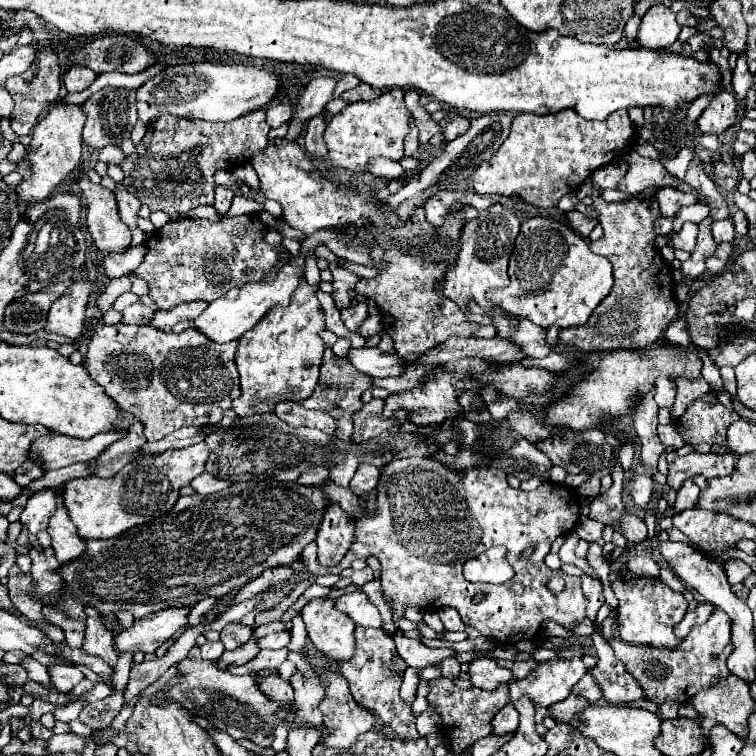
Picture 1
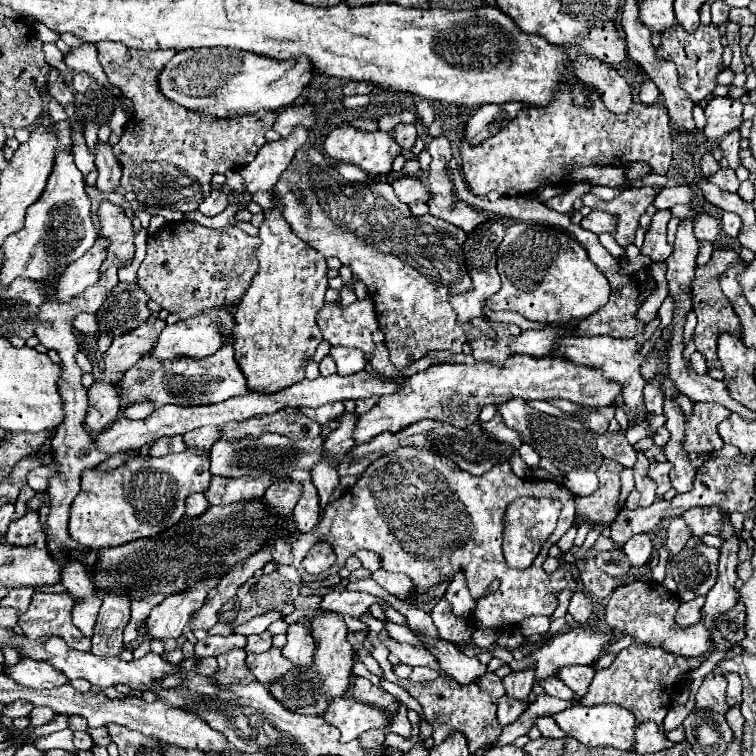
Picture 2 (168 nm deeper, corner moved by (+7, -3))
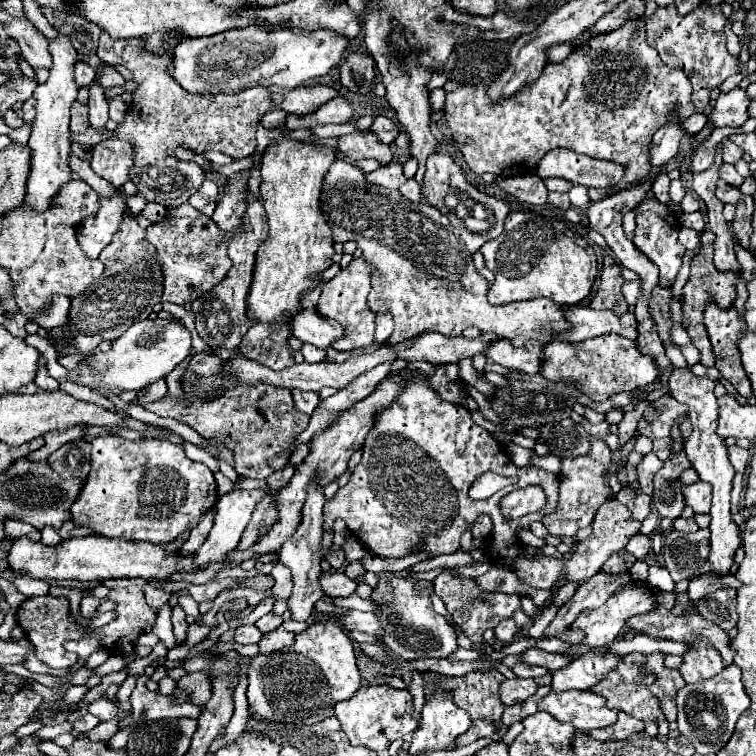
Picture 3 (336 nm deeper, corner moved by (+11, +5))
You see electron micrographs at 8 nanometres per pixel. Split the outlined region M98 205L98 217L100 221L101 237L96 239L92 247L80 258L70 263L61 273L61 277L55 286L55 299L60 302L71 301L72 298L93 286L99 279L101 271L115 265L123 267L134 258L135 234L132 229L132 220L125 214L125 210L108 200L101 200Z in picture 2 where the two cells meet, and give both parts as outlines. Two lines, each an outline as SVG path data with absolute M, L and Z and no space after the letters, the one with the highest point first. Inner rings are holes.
M101 200L98 205L101 236L109 238L110 247L107 257L101 265L101 271L115 265L123 267L134 258L135 234L132 220L125 214L125 210L108 200Z
M98 237L82 257L64 269L55 286L56 301L71 301L77 294L84 292L84 289L95 284L100 277L101 265L106 260L110 243L109 238Z

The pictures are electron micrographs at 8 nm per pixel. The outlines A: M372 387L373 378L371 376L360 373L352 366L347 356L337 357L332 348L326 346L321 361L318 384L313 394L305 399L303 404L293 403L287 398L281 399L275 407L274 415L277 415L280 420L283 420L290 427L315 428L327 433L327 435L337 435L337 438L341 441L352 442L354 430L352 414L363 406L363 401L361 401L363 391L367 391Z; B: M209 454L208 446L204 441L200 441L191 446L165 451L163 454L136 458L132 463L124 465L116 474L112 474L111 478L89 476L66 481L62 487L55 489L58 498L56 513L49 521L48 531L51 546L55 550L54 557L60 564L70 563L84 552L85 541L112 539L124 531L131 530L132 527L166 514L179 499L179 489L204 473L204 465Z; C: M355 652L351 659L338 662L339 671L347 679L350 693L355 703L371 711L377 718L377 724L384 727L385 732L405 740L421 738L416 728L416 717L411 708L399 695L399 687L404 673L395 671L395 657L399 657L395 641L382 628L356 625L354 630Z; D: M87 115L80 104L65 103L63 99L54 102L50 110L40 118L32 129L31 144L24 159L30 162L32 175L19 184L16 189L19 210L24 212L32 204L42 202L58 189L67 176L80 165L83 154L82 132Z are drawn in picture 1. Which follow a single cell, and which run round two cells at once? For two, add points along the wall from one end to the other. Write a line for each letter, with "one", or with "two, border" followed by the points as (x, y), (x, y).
A: two, border (301, 404), (310, 409), (328, 412), (337, 422), (334, 434)
B: two, border (61, 487), (61, 500), (67, 515), (74, 525), (76, 532), (85, 540)
C: one
D: one

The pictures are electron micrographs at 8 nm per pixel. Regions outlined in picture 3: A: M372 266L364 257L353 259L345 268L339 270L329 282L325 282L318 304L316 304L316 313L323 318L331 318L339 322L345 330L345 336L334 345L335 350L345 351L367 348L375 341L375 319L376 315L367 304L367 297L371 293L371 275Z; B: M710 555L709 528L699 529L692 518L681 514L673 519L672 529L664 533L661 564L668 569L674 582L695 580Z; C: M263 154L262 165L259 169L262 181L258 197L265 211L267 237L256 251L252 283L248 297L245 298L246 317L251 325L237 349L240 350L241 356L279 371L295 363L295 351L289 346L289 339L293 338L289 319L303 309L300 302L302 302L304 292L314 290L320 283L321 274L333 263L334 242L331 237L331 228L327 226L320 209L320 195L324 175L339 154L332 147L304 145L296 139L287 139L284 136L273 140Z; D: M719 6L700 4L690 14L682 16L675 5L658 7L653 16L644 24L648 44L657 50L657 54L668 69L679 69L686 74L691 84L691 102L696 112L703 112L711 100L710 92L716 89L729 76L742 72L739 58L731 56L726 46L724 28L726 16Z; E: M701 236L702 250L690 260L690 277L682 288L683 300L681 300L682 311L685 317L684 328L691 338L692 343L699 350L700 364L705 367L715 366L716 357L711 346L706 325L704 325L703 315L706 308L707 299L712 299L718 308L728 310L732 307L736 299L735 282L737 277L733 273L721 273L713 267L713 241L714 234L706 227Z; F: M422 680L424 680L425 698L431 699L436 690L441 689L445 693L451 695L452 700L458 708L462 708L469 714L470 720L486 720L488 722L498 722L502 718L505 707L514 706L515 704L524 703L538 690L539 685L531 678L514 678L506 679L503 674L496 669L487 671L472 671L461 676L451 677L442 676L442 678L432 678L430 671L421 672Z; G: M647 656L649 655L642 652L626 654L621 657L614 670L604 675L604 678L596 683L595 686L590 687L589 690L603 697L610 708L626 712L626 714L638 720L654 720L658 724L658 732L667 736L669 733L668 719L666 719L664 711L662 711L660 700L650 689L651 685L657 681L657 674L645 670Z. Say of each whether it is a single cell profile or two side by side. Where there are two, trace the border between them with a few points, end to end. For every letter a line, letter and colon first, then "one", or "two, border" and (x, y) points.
A: one
B: two, border (672, 529), (680, 532), (690, 532), (698, 529)
C: one
D: one
E: one
F: two, border (506, 680), (498, 687), (499, 699), (504, 707)
G: one

